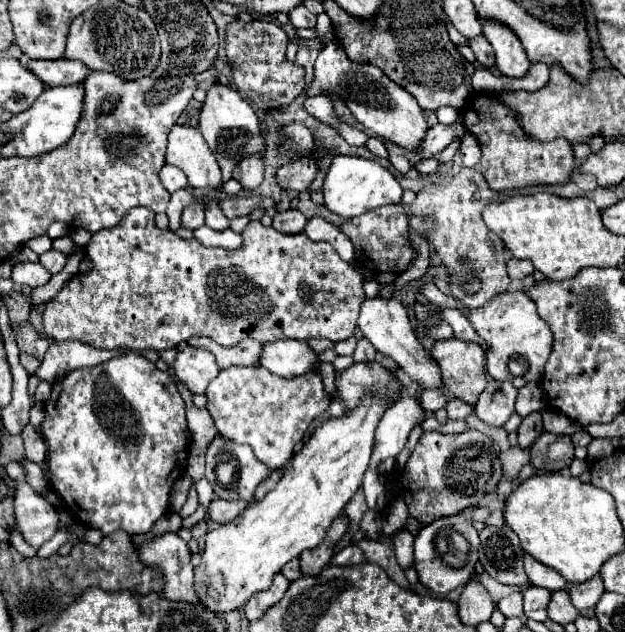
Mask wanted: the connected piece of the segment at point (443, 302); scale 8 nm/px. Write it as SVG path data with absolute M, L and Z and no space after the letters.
M427 283L420 287L419 292L431 303L445 308L461 308L461 301L450 295L442 293L433 283Z

